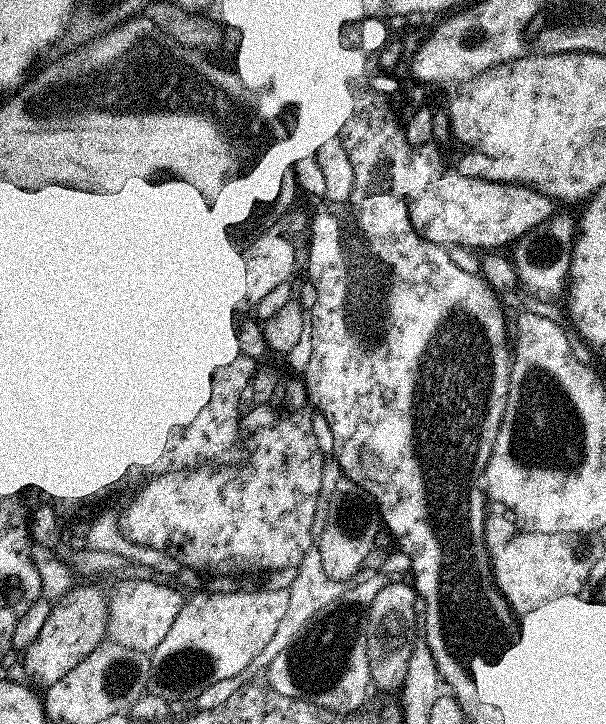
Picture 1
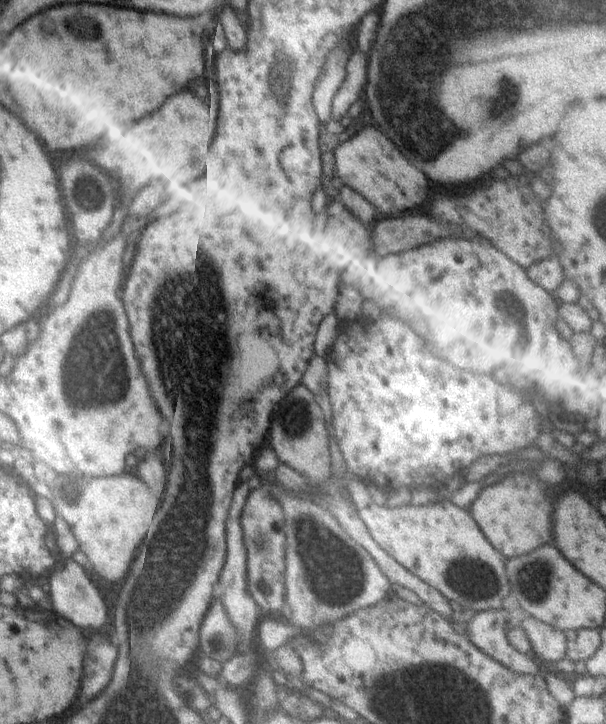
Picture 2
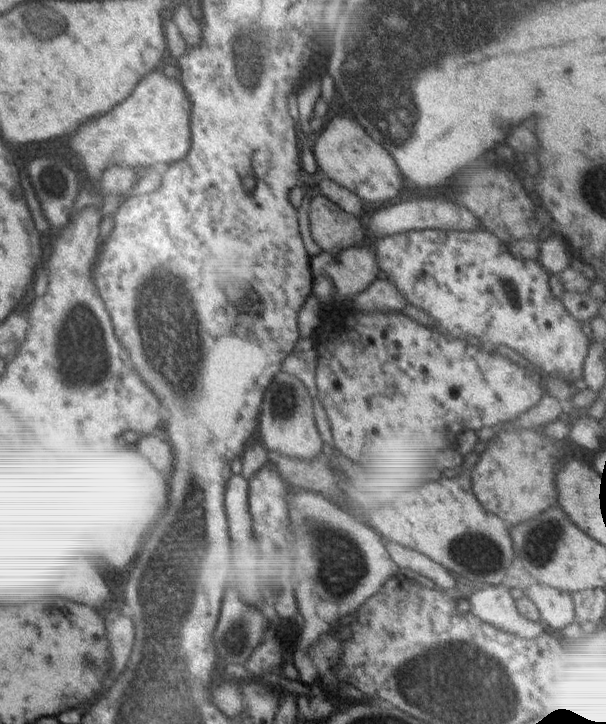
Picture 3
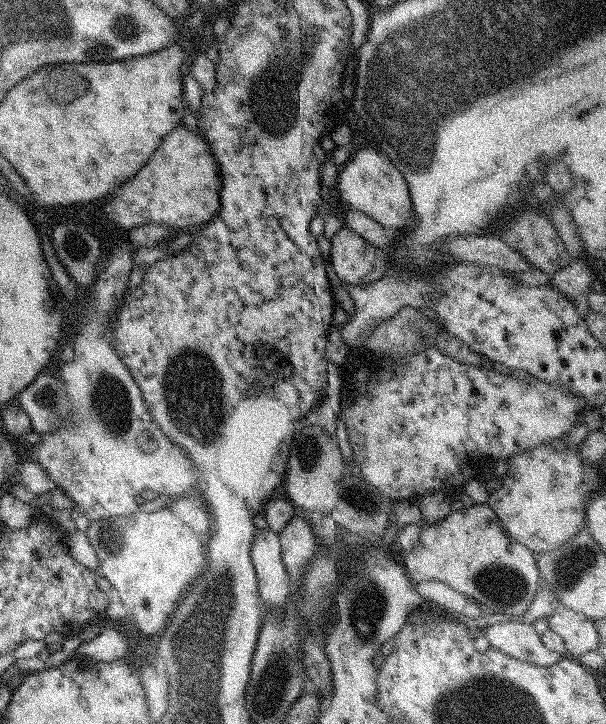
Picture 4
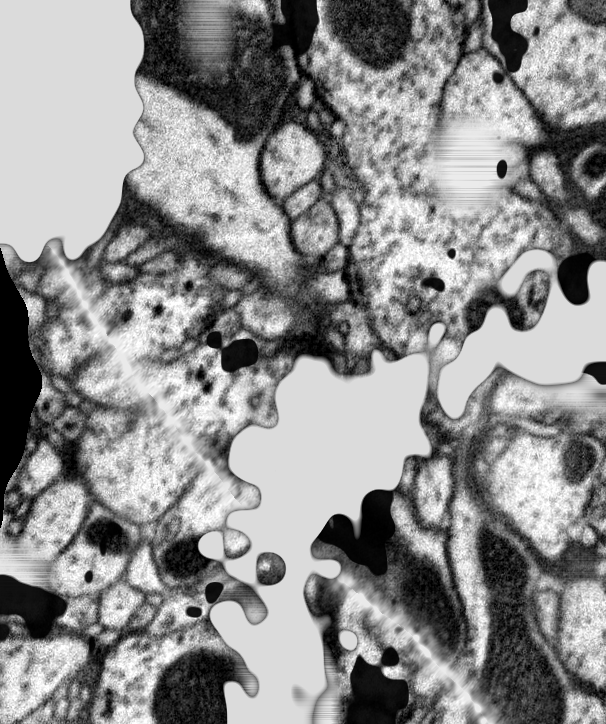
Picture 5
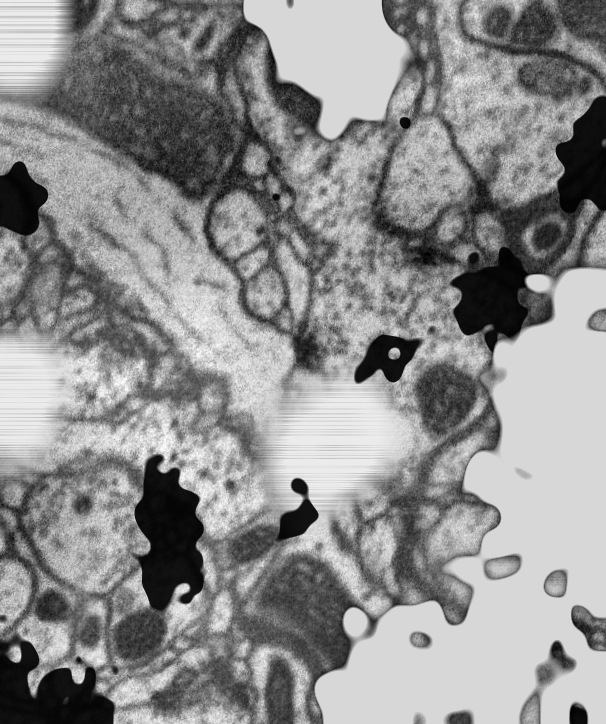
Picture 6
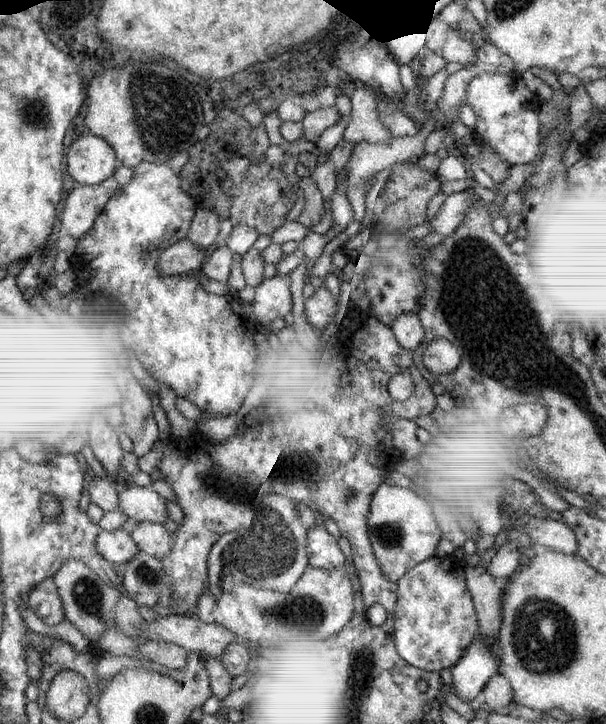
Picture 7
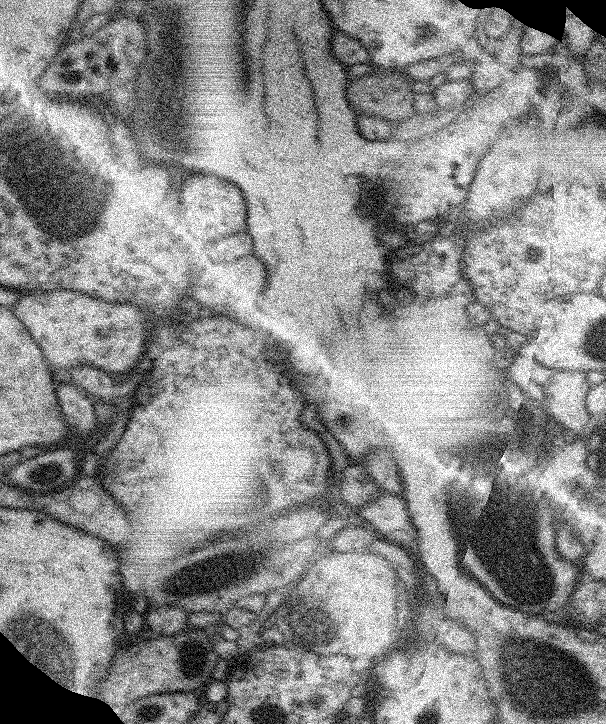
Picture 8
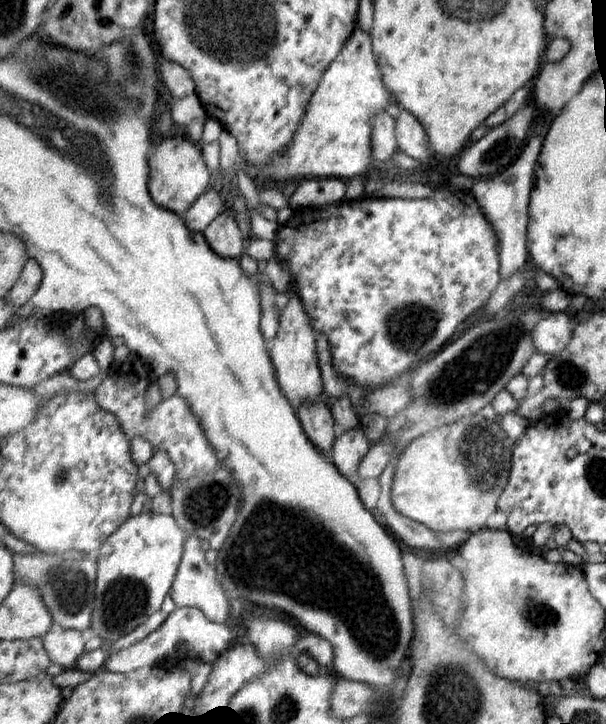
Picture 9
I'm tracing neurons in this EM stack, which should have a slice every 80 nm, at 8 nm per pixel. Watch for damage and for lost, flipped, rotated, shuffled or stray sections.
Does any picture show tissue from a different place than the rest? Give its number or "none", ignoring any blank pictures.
7

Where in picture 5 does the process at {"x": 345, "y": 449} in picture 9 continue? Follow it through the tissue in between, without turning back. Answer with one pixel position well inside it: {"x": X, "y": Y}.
{"x": 433, "y": 485}

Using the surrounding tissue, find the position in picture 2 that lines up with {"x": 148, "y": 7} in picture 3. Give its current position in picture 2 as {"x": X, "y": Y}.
{"x": 188, "y": 22}

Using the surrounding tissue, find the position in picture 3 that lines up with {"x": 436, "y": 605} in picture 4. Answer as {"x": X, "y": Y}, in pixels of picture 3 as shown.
{"x": 410, "y": 576}

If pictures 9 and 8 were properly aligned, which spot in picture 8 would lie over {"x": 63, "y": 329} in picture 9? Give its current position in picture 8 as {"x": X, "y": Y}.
{"x": 405, "y": 184}

